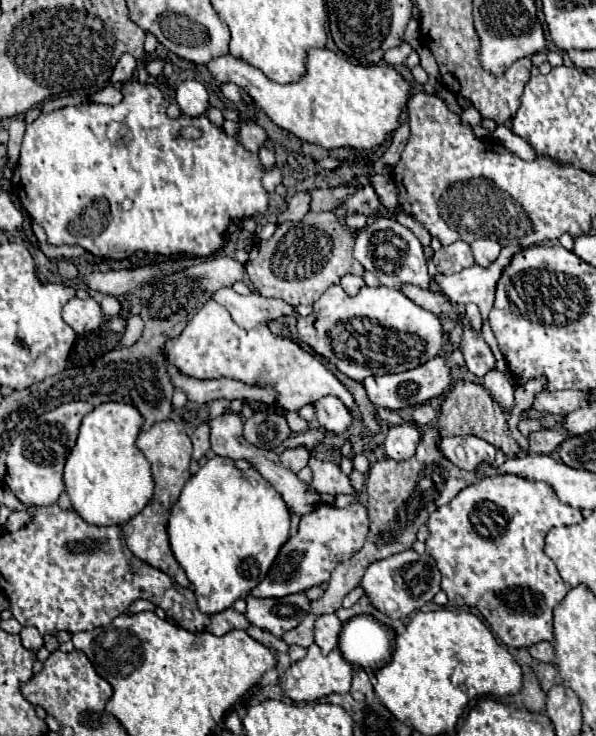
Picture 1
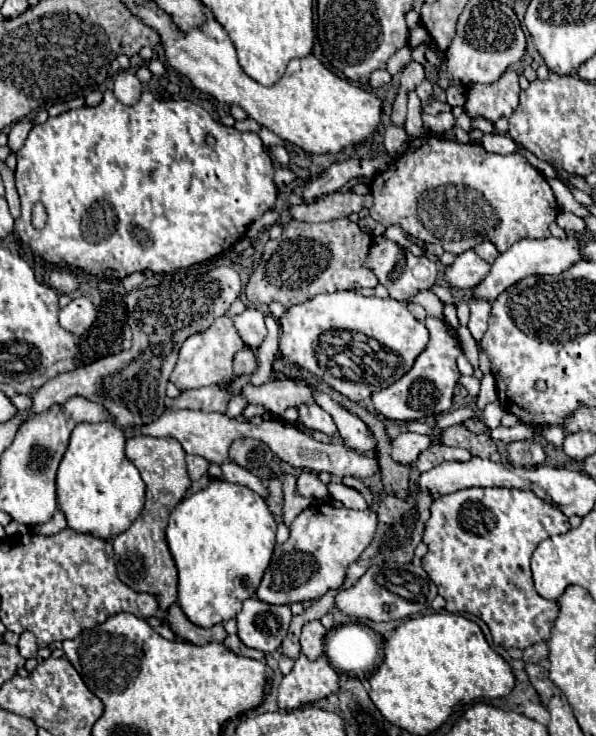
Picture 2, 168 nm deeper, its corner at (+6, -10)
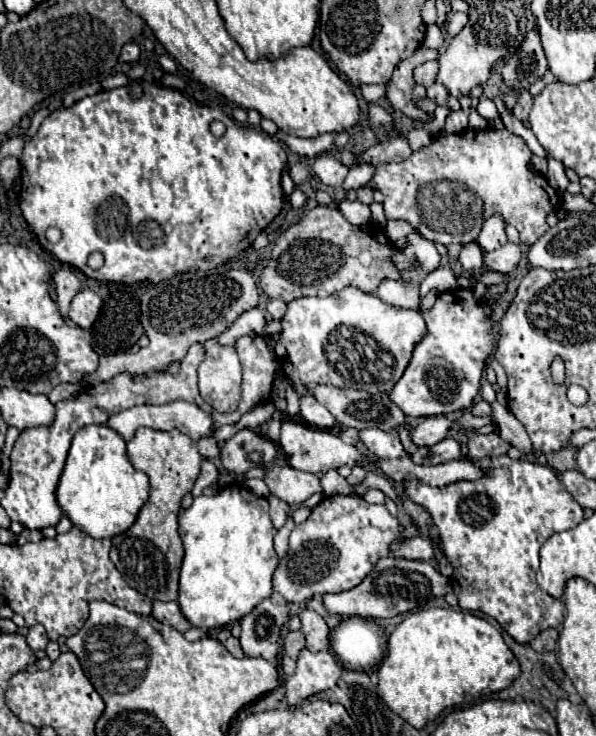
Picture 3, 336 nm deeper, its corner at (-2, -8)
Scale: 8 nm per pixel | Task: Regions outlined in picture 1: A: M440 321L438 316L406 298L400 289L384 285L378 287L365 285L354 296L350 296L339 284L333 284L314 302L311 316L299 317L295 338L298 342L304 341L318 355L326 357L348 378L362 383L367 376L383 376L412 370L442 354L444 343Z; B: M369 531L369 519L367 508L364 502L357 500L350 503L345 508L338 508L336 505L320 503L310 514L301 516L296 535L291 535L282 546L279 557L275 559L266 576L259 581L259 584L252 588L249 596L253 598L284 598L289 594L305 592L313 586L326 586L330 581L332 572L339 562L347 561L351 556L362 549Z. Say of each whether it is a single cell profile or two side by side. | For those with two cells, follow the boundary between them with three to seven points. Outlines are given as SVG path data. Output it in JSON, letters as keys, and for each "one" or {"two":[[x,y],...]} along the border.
{"A":"one","B":"one"}

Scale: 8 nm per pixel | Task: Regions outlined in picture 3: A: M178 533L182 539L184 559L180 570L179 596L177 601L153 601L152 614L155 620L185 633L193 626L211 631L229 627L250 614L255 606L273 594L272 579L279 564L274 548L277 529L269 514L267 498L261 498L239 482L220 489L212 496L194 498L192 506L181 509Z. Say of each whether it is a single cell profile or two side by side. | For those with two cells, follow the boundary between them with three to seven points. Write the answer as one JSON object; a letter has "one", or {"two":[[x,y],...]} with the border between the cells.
{"A":{"two":[[177,601],[179,610],[192,626]]}}

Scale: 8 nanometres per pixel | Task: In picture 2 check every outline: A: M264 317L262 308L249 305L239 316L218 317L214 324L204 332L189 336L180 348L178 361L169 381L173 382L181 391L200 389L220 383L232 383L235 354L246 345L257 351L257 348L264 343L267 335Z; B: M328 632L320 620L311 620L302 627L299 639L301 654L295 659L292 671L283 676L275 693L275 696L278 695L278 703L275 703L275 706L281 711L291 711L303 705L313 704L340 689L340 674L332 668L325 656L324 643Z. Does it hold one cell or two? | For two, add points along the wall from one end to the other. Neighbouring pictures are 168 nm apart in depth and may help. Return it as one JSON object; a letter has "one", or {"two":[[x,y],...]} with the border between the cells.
{"A":{"two":[[231,317],[235,330],[246,344]]},"B":{"two":[[301,653],[311,660],[324,655]]}}

